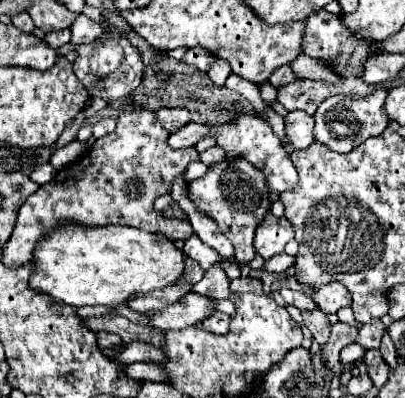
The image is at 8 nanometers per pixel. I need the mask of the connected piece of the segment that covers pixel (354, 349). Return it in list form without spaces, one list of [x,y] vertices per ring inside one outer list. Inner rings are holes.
[[[353,342],[344,347],[341,351],[341,362],[346,365],[359,360],[365,353],[365,349],[361,345]]]

